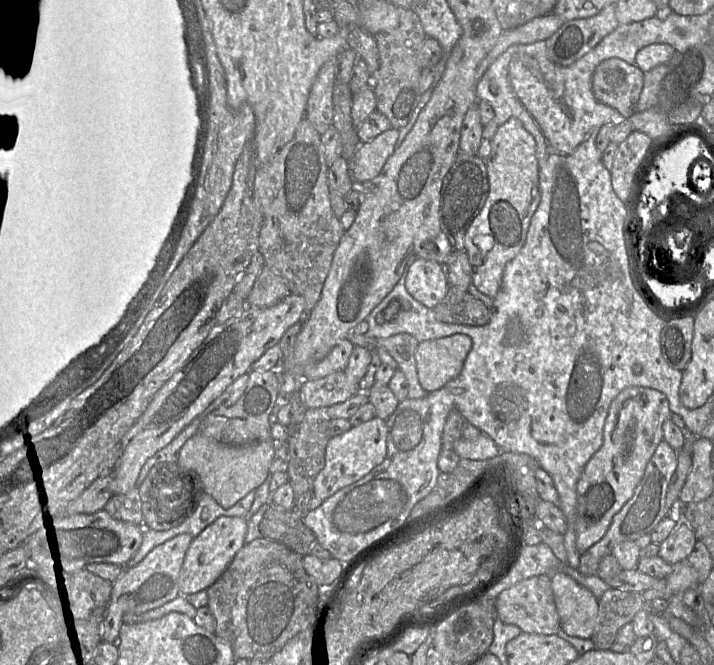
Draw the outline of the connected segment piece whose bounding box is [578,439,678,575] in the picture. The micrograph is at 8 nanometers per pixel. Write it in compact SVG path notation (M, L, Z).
M664 439L659 443L652 458L647 463L644 475L635 488L633 496L614 515L602 539L580 555L578 570L582 574L597 574L601 559L612 554L612 550L617 544L626 541L635 542L642 536L650 534L658 523L669 514L666 504L666 493L677 467L677 453Z

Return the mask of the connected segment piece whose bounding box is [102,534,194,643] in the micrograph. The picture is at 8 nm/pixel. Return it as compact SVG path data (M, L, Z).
M190 534L177 535L153 548L137 565L124 567L123 572L113 582L111 598L103 622L102 641L110 643L118 641L124 614L145 613L179 596L182 564L193 539Z

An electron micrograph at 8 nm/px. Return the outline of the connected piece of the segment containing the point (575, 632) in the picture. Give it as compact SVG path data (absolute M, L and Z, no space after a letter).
M562 571L550 576L560 628L569 636L591 638L598 614L598 599Z

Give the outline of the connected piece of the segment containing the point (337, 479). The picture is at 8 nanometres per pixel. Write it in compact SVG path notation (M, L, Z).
M374 417L370 421L352 427L343 434L332 437L325 450L325 466L314 479L314 497L326 500L338 490L359 481L374 467L380 465L386 455L387 424L379 417Z

